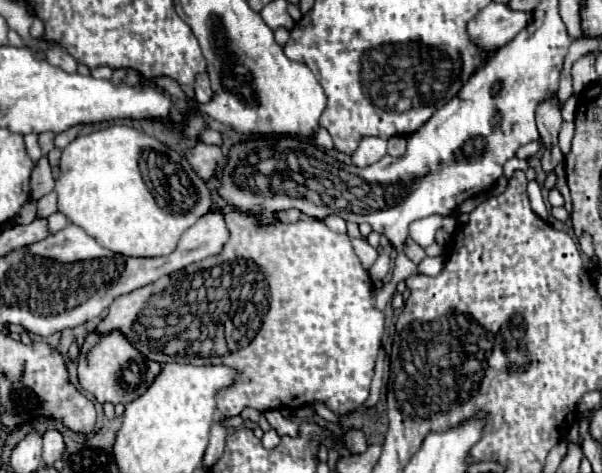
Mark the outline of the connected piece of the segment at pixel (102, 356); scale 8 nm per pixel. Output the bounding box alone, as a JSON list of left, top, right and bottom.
[77,330,161,404]

